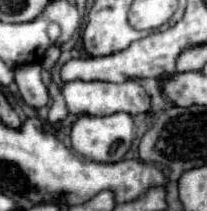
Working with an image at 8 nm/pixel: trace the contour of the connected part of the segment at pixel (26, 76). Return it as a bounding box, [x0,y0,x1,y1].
[16,65,48,109]

